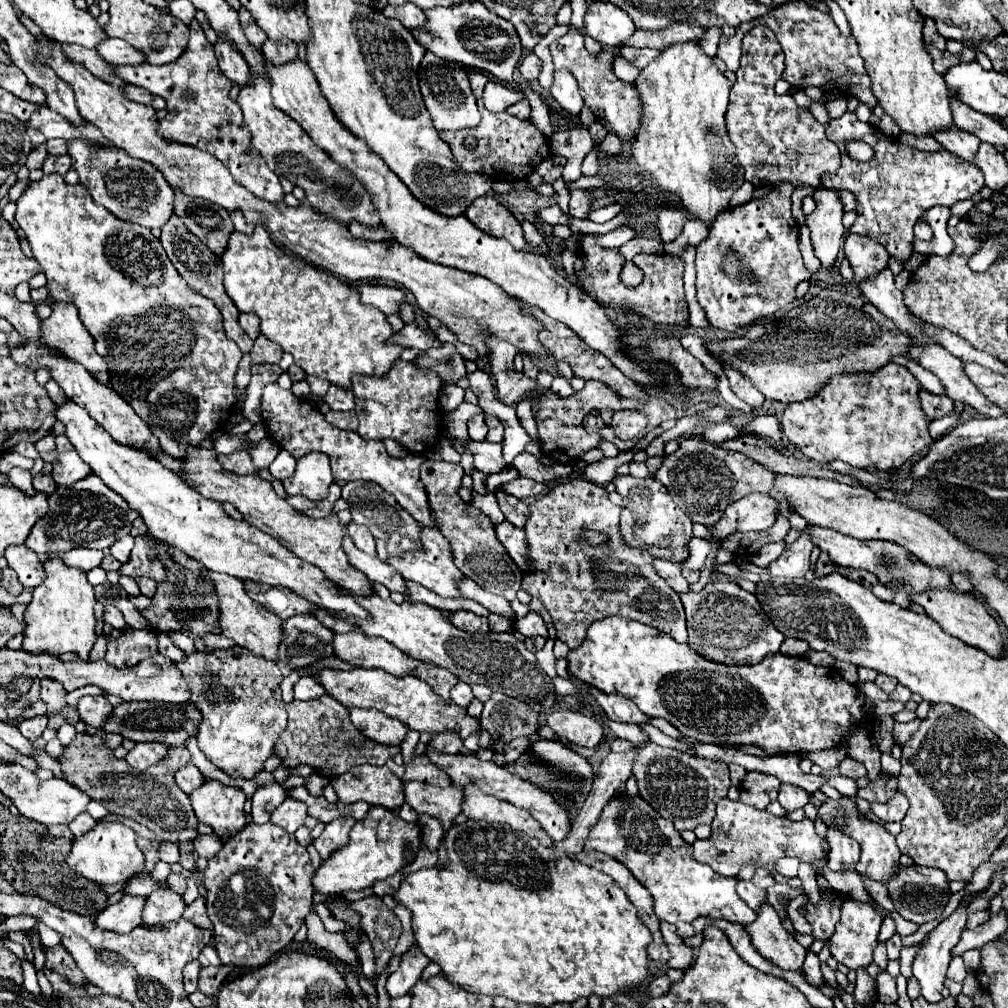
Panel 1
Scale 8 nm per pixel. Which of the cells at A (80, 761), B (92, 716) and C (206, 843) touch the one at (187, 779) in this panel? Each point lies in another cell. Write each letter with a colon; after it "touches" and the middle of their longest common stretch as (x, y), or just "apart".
A: touches (176, 782)
B: apart
C: apart

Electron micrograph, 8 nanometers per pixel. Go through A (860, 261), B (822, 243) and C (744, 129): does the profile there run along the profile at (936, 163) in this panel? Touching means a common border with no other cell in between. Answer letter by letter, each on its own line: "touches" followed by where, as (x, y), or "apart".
A: touches (871, 239)
B: touches (829, 188)
C: touches (838, 149)

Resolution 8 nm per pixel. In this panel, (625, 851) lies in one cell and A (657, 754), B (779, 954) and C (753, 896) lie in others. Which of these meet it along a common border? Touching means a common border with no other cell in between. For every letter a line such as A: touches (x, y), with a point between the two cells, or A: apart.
A: touches (659, 813)
B: touches (754, 920)
C: touches (742, 899)

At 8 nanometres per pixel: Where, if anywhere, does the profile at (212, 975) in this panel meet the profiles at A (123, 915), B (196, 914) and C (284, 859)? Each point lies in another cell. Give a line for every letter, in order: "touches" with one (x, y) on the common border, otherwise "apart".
A: apart
B: apart
C: touches (228, 964)

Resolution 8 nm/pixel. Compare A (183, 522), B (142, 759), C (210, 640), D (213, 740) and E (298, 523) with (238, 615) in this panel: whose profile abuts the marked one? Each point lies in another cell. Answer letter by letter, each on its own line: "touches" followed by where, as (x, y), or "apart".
A: touches (224, 574)
B: apart
C: touches (228, 638)
D: touches (256, 652)
E: apart

